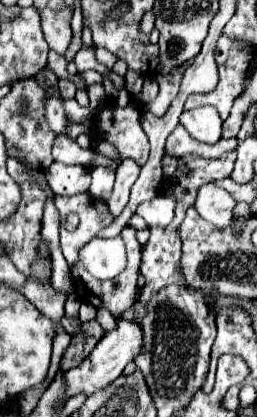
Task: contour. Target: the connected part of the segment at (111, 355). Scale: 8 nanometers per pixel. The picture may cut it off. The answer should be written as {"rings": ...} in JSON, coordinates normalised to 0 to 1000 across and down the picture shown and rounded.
{"rings":[[[459,765],[451,784],[412,799],[397,808],[397,818],[366,832],[366,842],[335,856],[335,866],[319,866],[304,880],[257,890],[257,923],[265,923],[265,952],[296,947],[296,942],[335,942],[358,947],[389,933],[405,933],[412,923],[428,923],[444,909],[459,909],[482,890],[482,880],[521,866],[537,856],[537,847],[553,842],[553,784],[537,784],[537,770],[490,770],[490,765]]]}

